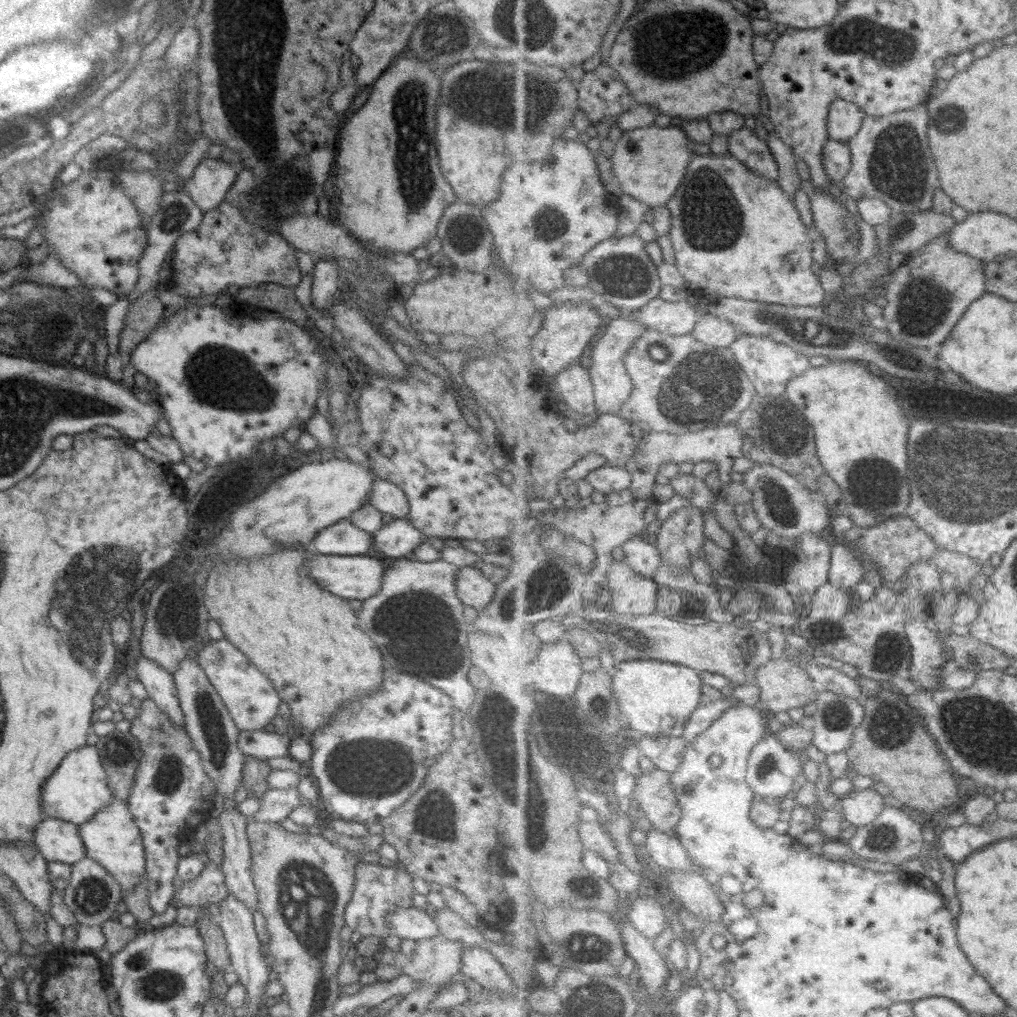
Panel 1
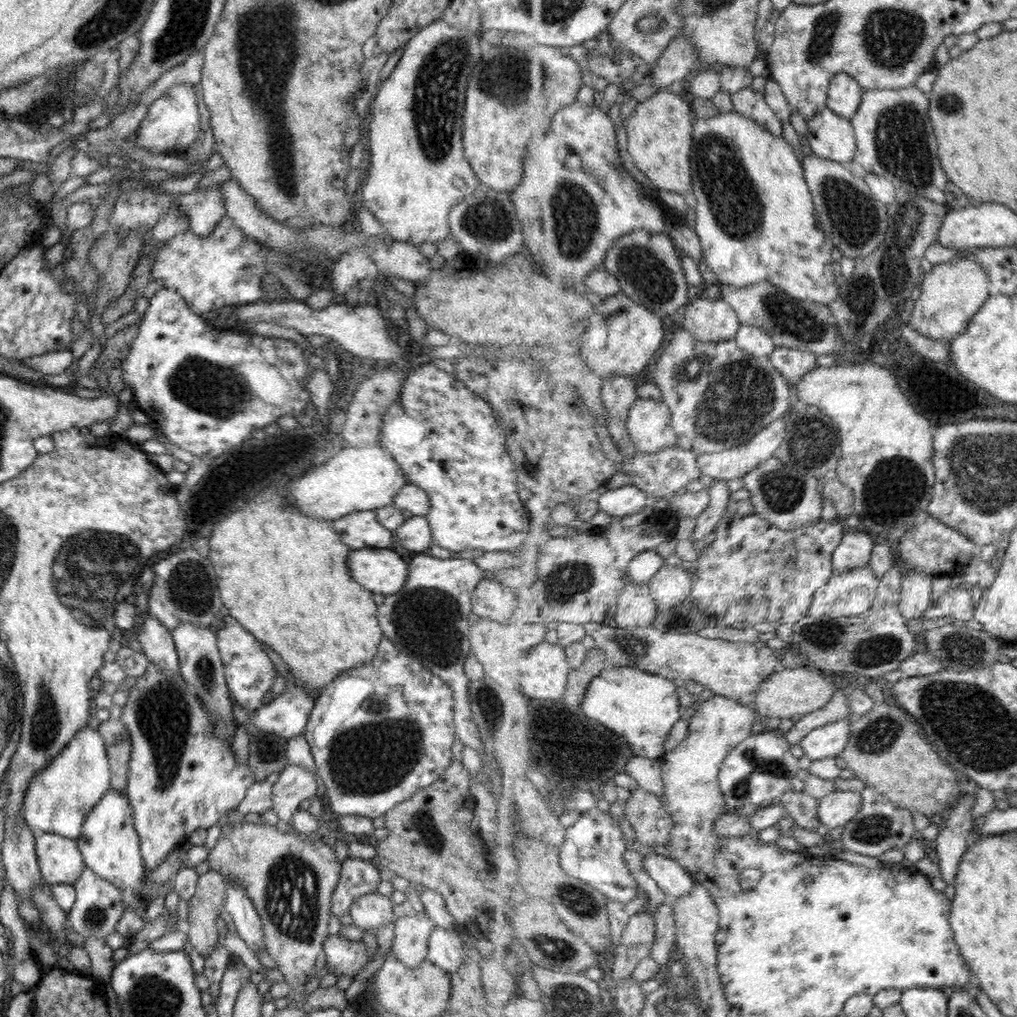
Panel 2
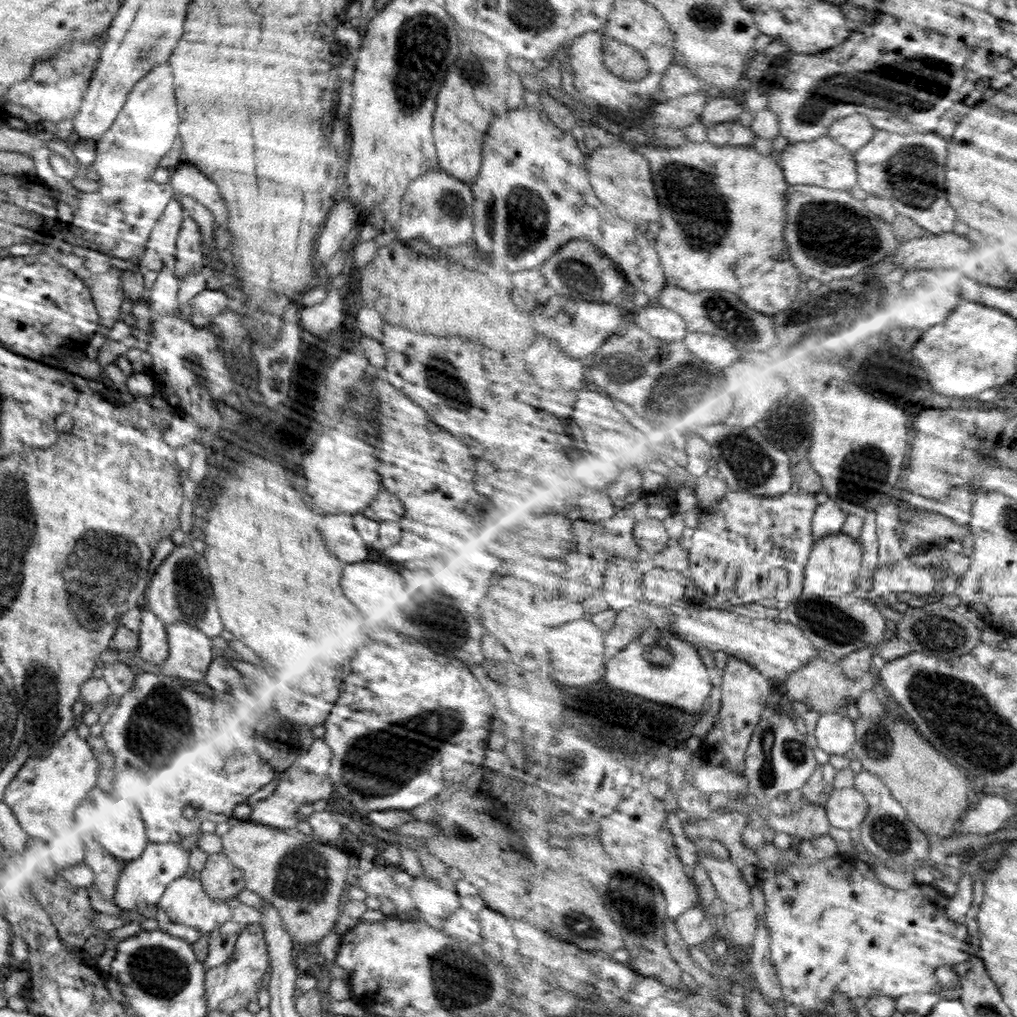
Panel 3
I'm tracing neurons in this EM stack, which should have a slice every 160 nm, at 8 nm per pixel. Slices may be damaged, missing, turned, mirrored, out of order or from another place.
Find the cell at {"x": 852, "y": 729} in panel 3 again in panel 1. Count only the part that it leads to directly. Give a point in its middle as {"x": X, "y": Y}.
{"x": 837, "y": 716}

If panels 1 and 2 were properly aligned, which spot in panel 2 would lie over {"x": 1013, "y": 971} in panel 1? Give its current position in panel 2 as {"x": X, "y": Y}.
{"x": 1002, "y": 956}

